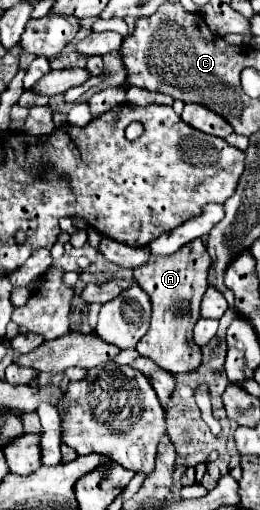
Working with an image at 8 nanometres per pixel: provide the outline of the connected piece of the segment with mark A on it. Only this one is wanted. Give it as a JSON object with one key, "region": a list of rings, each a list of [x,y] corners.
{"region":[[[201,239],[191,241],[189,247],[179,249],[177,253],[169,257],[151,257],[145,265],[135,269],[135,279],[145,289],[145,293],[151,297],[153,303],[153,317],[151,317],[151,329],[139,341],[137,351],[141,357],[147,357],[155,361],[161,369],[177,375],[177,373],[189,373],[195,371],[201,365],[203,353],[201,347],[193,341],[193,327],[199,321],[199,307],[201,297],[207,283],[207,271],[209,271],[211,259]]]}

